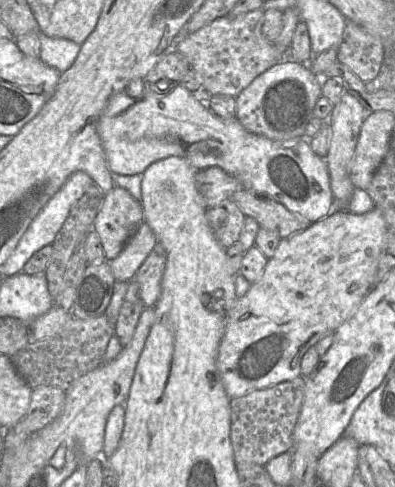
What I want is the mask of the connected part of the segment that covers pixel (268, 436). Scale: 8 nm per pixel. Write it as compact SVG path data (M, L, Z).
M305 377L283 381L274 386L252 391L230 399L230 439L237 470L249 465L264 466L270 459L293 449L293 431L303 396Z

